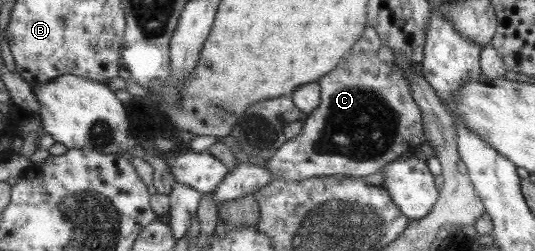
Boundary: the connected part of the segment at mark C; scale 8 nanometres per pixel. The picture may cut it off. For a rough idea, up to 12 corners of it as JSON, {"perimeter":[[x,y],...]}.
{"perimeter":[[353,54],[273,180],[366,176],[423,140],[403,72]]}

